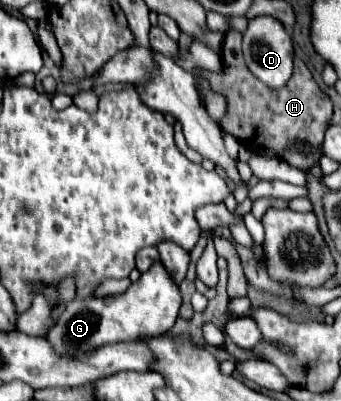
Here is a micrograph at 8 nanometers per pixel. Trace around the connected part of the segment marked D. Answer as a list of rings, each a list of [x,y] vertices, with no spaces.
[[[257,16],[249,20],[247,30],[243,32],[243,58],[253,76],[257,76],[263,84],[271,88],[285,86],[293,72],[293,44],[281,22],[271,16]]]

